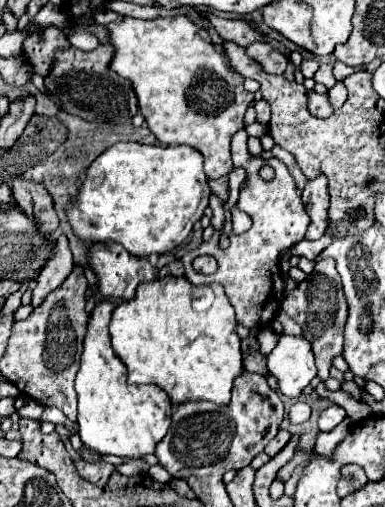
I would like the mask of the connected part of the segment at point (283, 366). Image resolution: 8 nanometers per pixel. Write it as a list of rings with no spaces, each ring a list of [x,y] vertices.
[[[287,334],[267,356],[267,368],[277,378],[279,394],[285,398],[297,398],[317,374],[311,344],[303,336]]]

